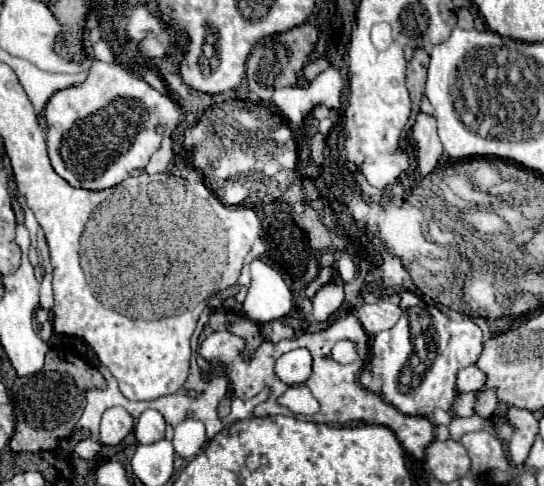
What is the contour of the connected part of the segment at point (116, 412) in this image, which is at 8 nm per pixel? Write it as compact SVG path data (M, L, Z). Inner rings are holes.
M111 407L103 413L99 443L117 445L123 441L135 427L135 419L123 407Z

